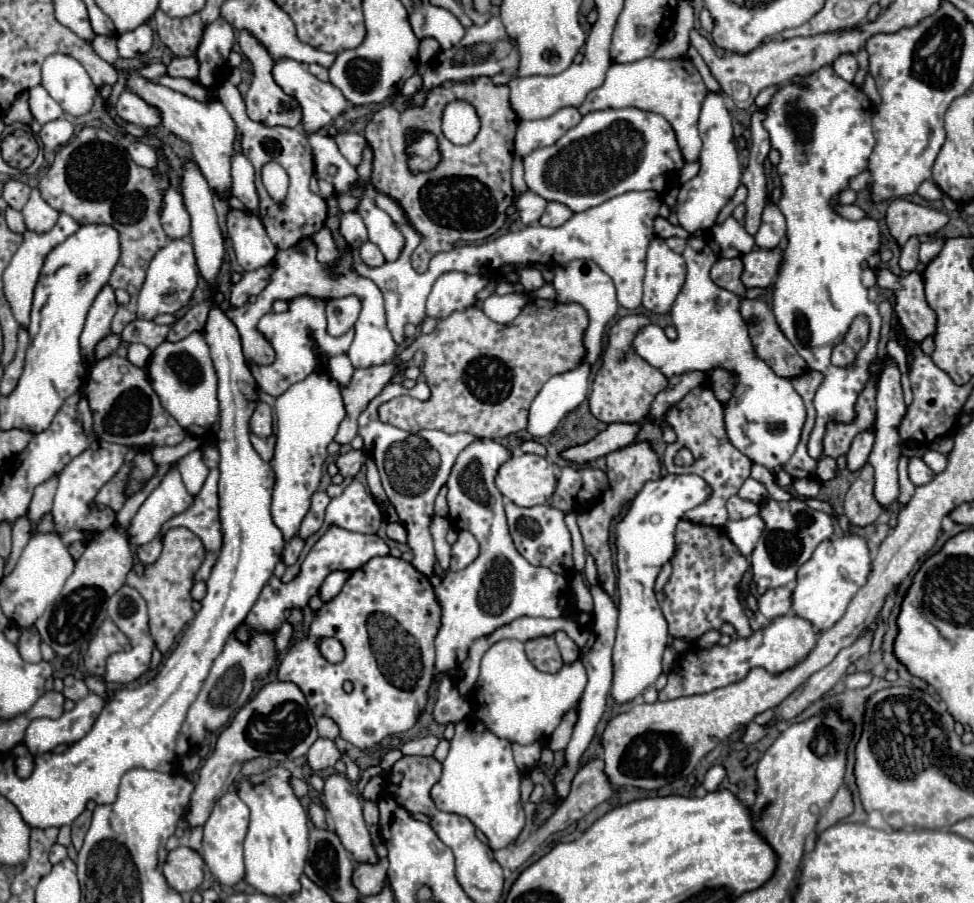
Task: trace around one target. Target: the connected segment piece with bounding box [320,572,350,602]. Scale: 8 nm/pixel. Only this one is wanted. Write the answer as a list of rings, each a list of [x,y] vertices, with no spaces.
[[[332,572],[332,574],[328,574],[328,578],[324,580],[324,584],[322,584],[322,588],[320,588],[320,598],[324,600],[324,602],[328,602],[328,600],[332,600],[340,590],[342,590],[342,586],[344,586],[344,582],[348,580],[348,572]]]

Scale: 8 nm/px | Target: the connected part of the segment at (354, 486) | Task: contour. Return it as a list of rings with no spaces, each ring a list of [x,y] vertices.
[[[354,480],[342,496],[332,498],[332,502],[326,508],[326,516],[324,516],[324,524],[322,528],[312,534],[306,540],[306,546],[302,550],[300,560],[294,566],[286,568],[286,574],[282,576],[282,582],[290,582],[292,578],[296,578],[296,574],[300,572],[300,566],[304,562],[304,556],[310,552],[310,548],[318,542],[320,536],[324,536],[324,532],[330,526],[338,526],[338,528],[346,528],[350,532],[362,532],[362,534],[376,534],[378,526],[380,526],[380,508],[374,502],[372,494],[368,492],[368,488],[364,484],[360,484],[358,480]]]

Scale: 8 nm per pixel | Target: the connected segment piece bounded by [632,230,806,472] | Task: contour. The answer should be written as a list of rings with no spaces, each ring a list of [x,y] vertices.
[[[698,230],[688,238],[682,256],[686,260],[688,274],[669,312],[678,338],[672,342],[666,338],[660,326],[650,324],[648,328],[644,326],[638,330],[634,336],[634,352],[650,366],[656,366],[666,378],[672,378],[674,374],[688,374],[692,370],[712,374],[716,368],[738,376],[738,388],[742,386],[742,406],[738,406],[734,396],[724,402],[724,428],[728,442],[746,454],[752,462],[776,472],[790,460],[800,442],[802,426],[806,420],[804,402],[788,378],[776,376],[764,360],[756,358],[748,336],[748,324],[740,314],[740,298],[716,286],[708,274],[716,262],[716,254],[708,246],[704,230]]]

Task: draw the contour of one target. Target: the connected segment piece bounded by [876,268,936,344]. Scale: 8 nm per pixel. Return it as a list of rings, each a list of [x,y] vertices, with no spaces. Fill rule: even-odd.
[[[878,270],[878,286],[894,294],[894,312],[900,324],[900,338],[920,344],[926,336],[934,334],[936,316],[924,298],[924,280],[920,272],[896,276],[890,270]]]

